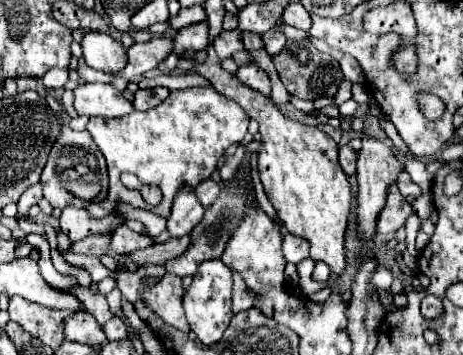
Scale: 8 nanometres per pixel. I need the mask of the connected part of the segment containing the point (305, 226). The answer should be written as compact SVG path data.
M209 46L205 52L207 60L203 64L195 64L191 72L209 80L219 94L235 100L249 114L249 118L259 122L259 178L269 200L273 202L273 208L291 234L309 240L311 258L315 262L327 262L327 266L331 268L331 276L339 278L345 270L343 238L347 216L351 210L351 186L337 162L335 140L319 128L283 116L281 110L271 102L271 98L241 84L235 74L221 68L213 46Z

